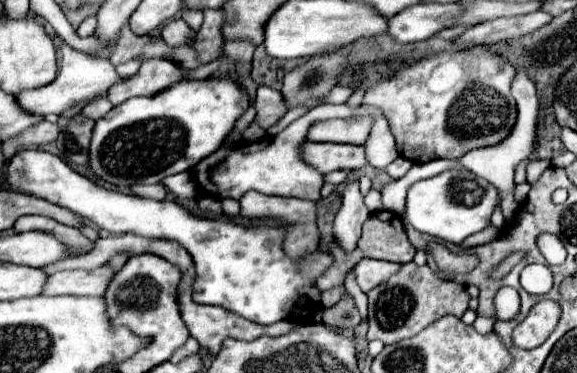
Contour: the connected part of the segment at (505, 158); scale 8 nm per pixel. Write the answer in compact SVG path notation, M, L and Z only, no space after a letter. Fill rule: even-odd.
M518 70L518 74L516 74L516 80L512 84L512 96L516 98L516 104L518 104L518 120L516 120L516 126L510 132L510 136L496 146L472 150L472 152L468 152L466 156L460 158L460 162L466 170L474 172L480 178L486 178L490 184L494 184L500 190L502 204L500 198L491 216L492 225L499 230L503 229L505 218L512 218L520 210L520 204L514 200L514 186L516 186L514 184L514 170L522 160L526 160L536 150L536 138L538 138L538 108L540 108L540 102L538 102L538 96L536 96L536 86L526 76L524 70ZM500 206L502 206L502 212Z

